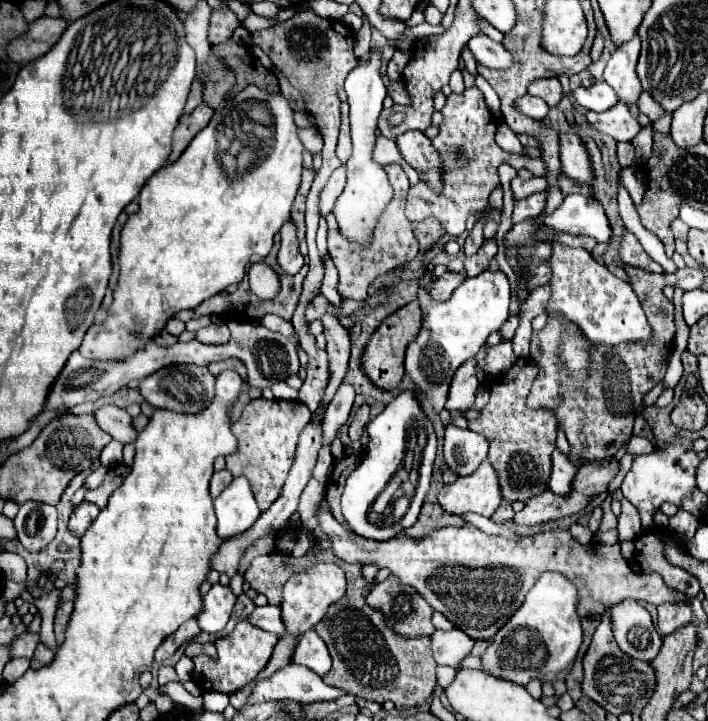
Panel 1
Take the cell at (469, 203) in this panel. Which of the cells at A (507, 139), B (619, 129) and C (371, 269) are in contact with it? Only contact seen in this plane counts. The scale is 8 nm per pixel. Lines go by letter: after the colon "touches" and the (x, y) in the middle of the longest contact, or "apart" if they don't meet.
A: touches (499, 145)
B: apart
C: touches (404, 205)

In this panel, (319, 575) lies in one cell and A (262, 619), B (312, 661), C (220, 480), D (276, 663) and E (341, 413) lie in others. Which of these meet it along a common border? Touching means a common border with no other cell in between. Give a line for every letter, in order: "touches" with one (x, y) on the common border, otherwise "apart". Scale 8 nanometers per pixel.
A: touches (281, 619)
B: touches (303, 634)
C: apart
D: touches (292, 636)
E: apart

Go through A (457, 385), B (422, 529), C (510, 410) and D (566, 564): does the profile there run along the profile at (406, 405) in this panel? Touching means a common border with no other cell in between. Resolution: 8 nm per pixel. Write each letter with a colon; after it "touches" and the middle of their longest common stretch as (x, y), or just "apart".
A: apart
B: touches (417, 516)
C: apart
D: touches (375, 539)

